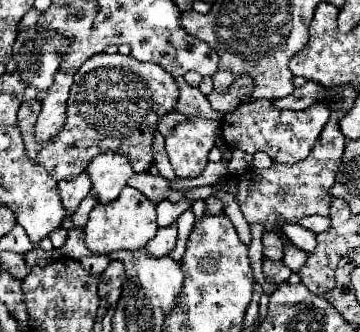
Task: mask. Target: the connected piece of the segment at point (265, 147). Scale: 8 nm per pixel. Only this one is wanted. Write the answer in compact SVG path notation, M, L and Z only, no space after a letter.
M258 99L254 103L242 103L236 111L224 115L222 137L232 149L240 149L244 153L264 151L276 163L296 163L308 157L328 117L330 107L326 101L316 101L314 105L302 111L280 111L274 109L268 99Z

